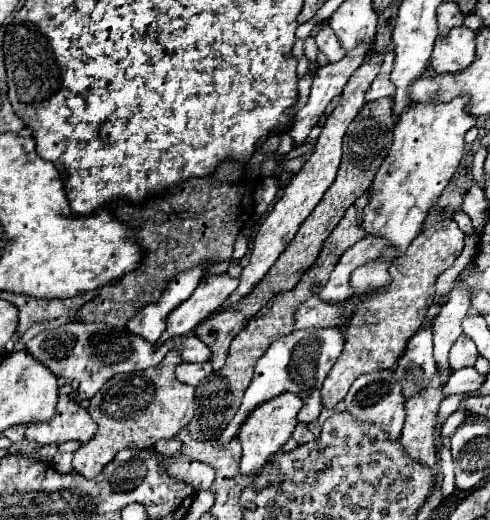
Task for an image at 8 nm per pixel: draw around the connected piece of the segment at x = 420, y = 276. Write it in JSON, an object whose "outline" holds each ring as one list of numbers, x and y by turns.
{"outline":[[440,209,428,213,424,221,424,231,396,261,396,267,392,267,392,283,384,289,384,293,380,293,380,299,372,299,372,303,368,303,368,307,364,307,364,311,360,311,360,315,352,319,344,351,340,353,340,359,334,363,328,379,322,385,322,405,326,409,332,409,336,403,340,403,346,397,354,379,358,379,360,375,394,367,396,359,404,353,412,331,420,329,426,319,426,313,436,295,434,285,438,275,456,261,462,247,464,233,456,225,456,221,444,217]]}

